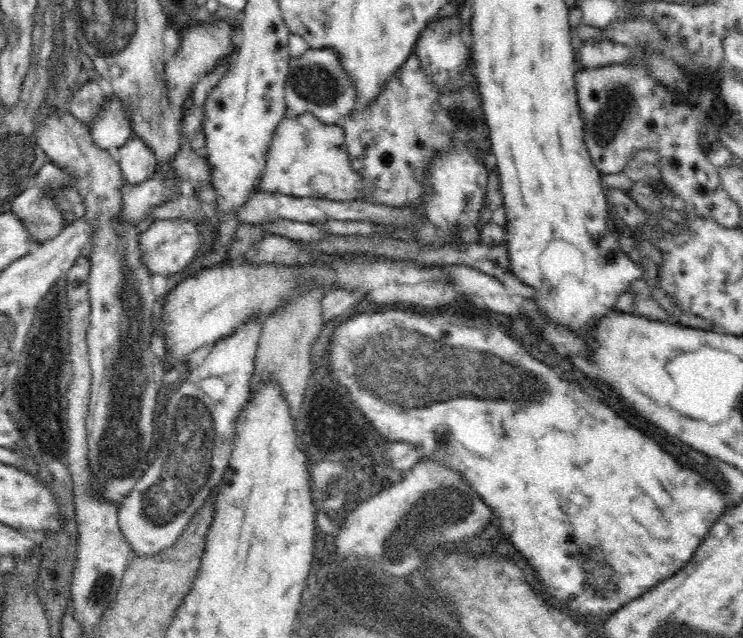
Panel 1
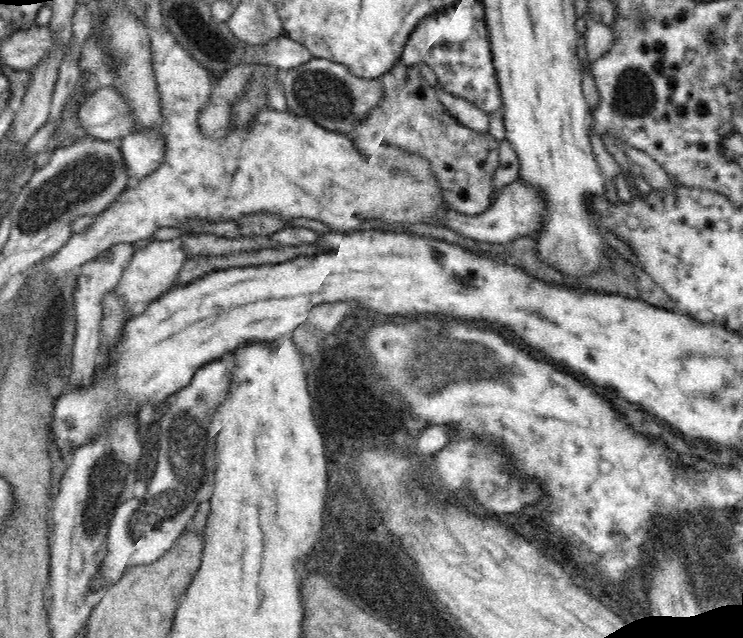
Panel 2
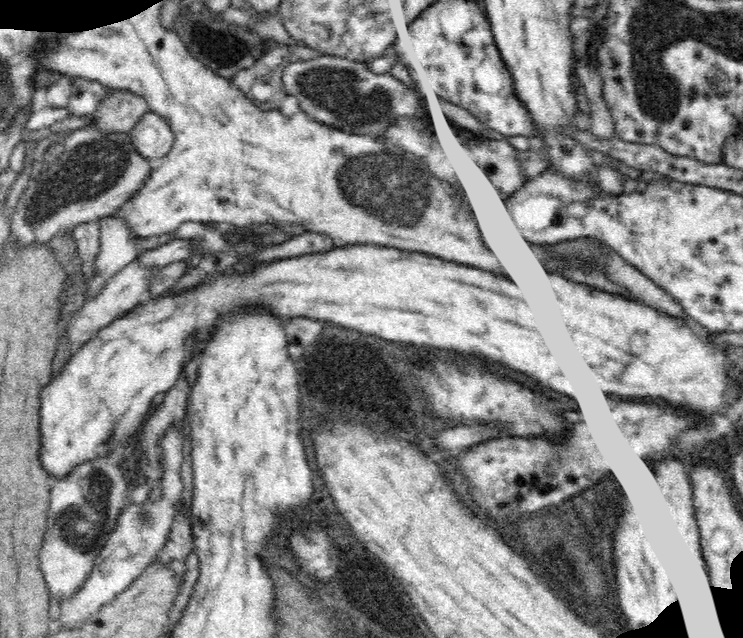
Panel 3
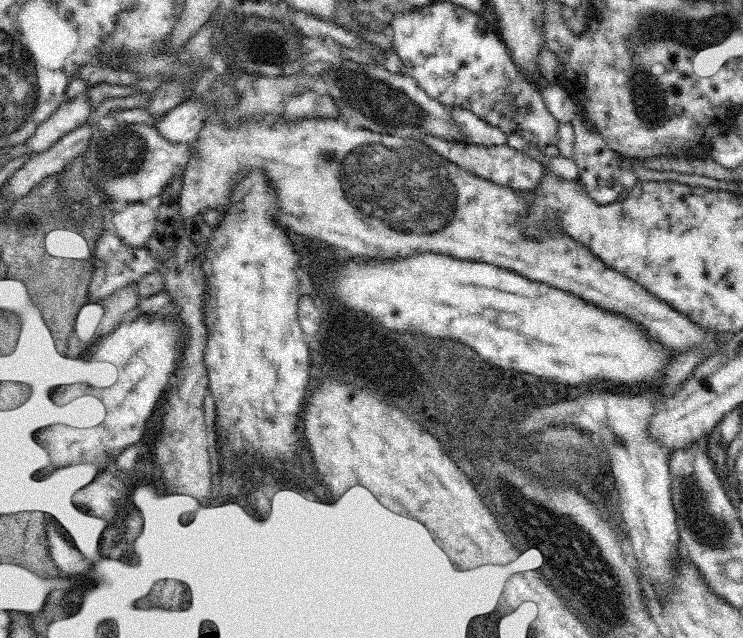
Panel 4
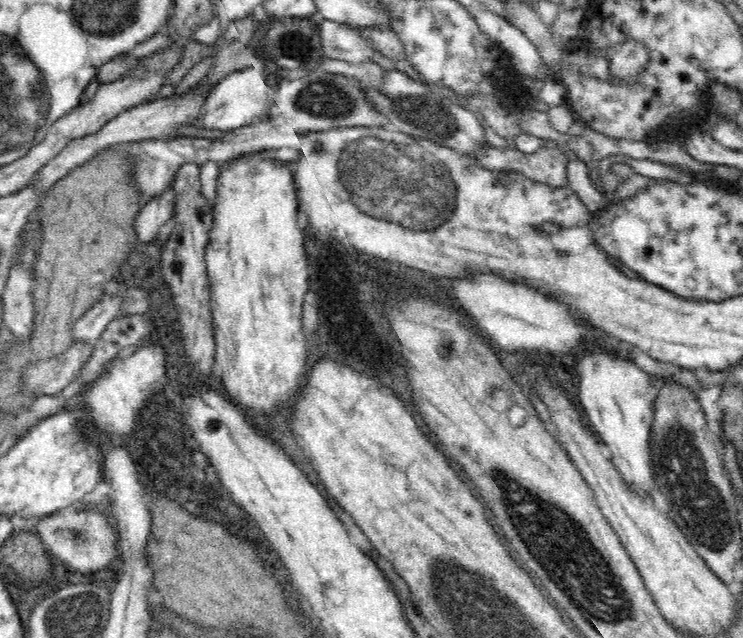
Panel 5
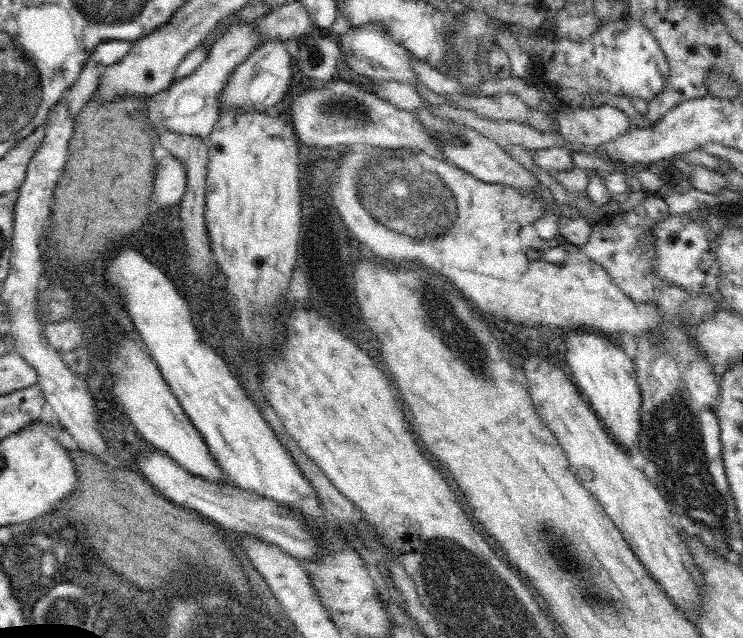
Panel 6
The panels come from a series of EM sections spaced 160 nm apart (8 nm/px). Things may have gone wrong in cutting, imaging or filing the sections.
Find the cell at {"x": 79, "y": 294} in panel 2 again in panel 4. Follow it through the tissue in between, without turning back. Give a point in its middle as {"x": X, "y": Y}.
{"x": 135, "y": 222}

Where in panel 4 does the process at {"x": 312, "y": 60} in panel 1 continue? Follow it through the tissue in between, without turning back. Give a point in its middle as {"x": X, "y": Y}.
{"x": 389, "y": 103}

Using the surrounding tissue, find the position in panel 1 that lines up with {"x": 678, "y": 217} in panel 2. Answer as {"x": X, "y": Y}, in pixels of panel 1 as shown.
{"x": 672, "y": 226}

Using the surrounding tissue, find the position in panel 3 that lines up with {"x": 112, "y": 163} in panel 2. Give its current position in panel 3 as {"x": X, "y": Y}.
{"x": 108, "y": 159}

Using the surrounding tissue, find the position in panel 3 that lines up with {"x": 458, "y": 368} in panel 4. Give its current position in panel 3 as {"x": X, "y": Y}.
{"x": 452, "y": 371}

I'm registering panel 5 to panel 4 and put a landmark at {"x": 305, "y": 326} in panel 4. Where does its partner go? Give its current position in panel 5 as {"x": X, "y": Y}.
{"x": 311, "y": 335}

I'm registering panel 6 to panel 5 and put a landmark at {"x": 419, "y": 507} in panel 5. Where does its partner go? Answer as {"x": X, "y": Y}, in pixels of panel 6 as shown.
{"x": 413, "y": 498}

